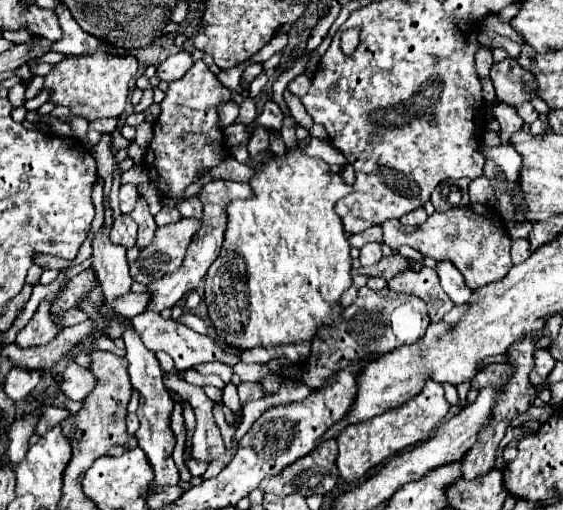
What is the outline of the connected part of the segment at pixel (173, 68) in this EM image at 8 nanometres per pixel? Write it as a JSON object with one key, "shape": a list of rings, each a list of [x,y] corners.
{"shape":[[[180,51],[176,55],[170,55],[164,63],[158,65],[158,77],[162,81],[174,81],[174,79],[180,79],[186,75],[186,71],[192,67],[194,59],[192,59],[192,53],[190,51]]]}

